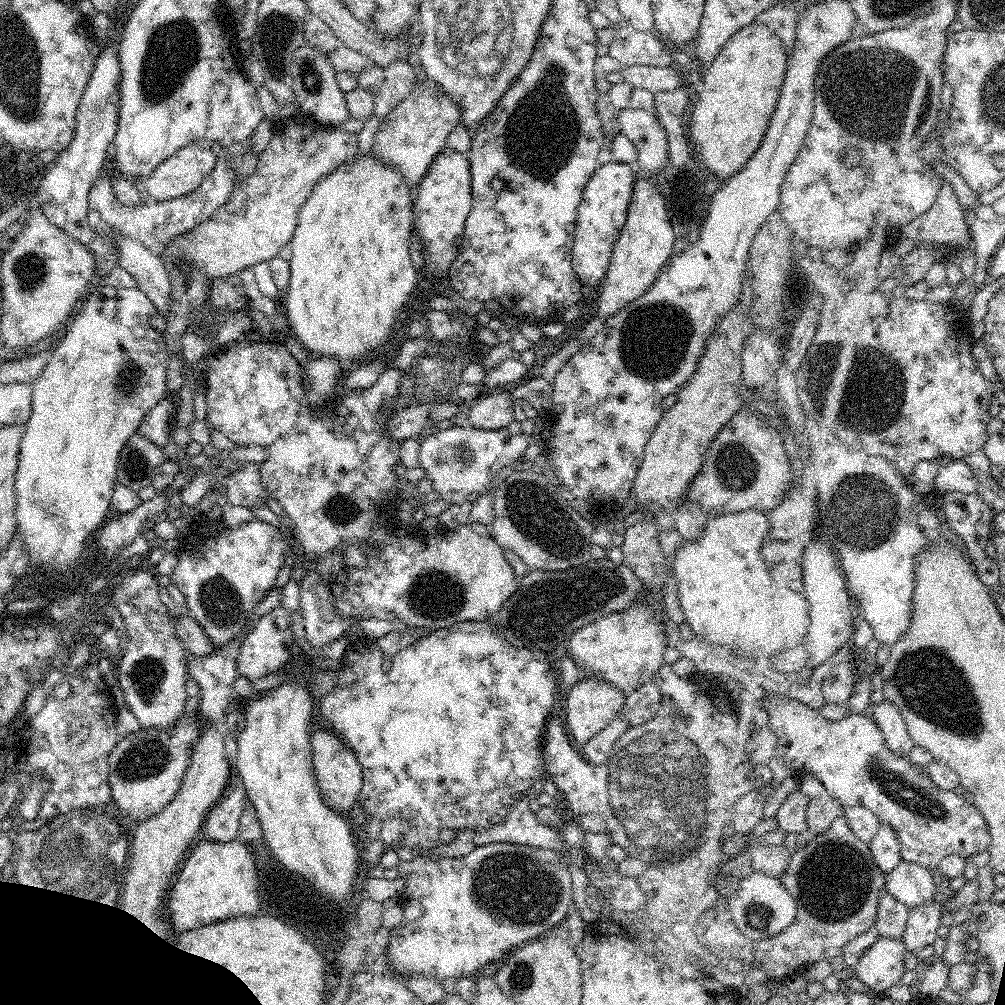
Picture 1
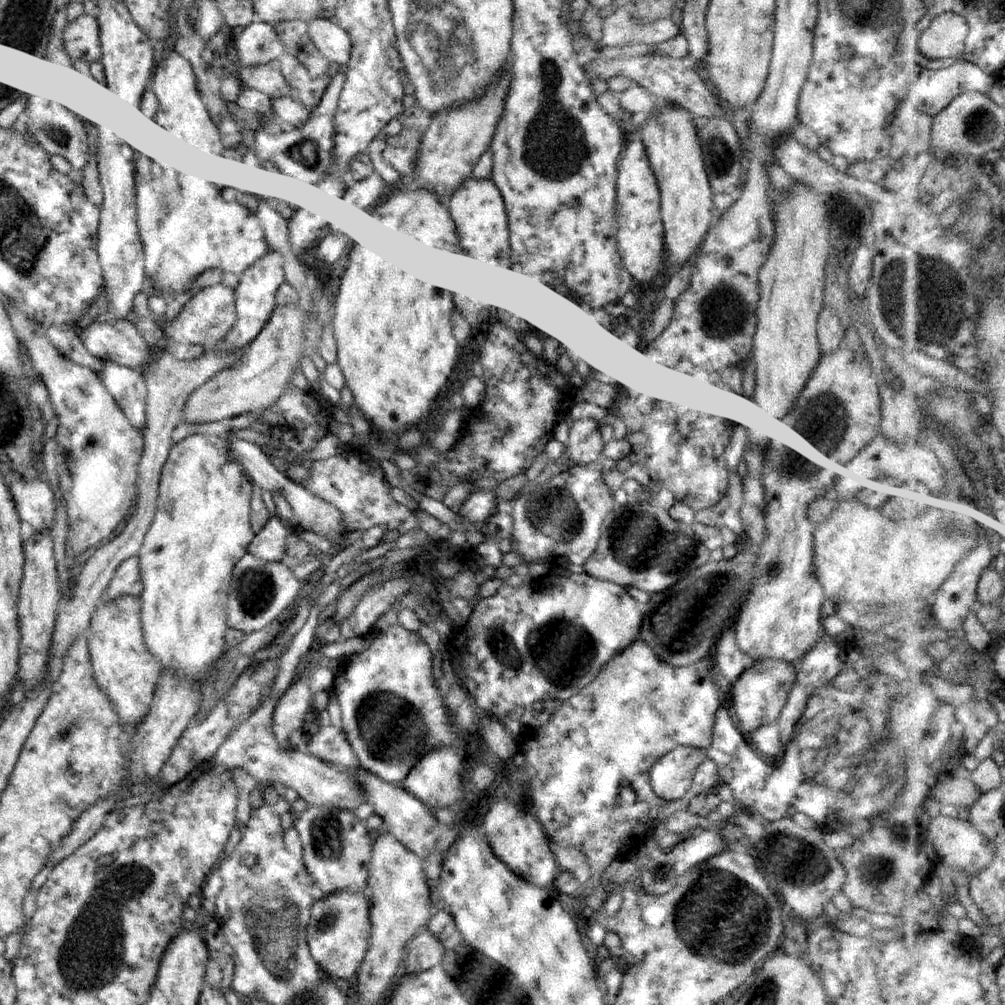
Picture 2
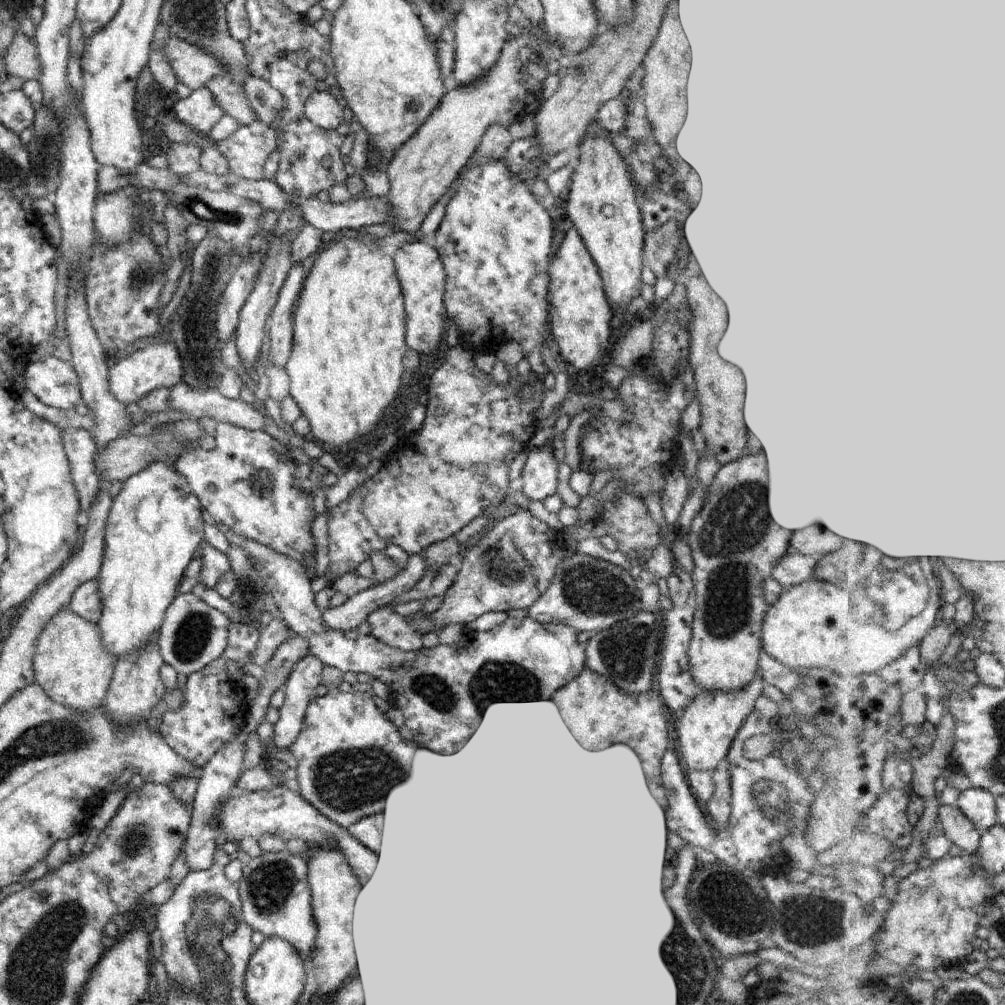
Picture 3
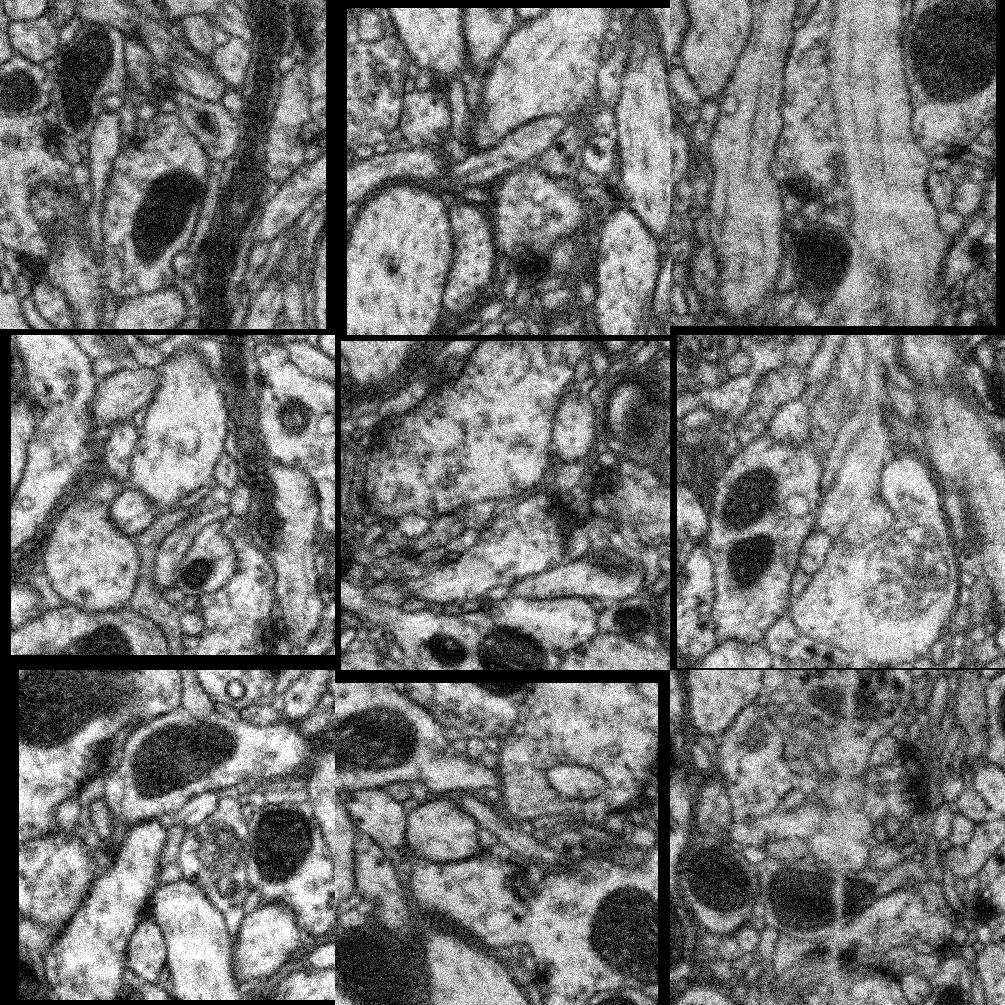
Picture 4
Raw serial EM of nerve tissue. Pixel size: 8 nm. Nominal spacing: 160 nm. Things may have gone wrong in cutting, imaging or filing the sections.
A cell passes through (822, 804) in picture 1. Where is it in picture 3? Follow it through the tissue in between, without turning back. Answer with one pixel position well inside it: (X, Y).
(959, 828)

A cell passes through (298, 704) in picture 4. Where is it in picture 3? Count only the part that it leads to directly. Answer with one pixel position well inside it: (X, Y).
(301, 689)

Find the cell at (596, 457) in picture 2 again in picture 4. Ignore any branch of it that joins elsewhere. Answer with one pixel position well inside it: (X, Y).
(574, 431)

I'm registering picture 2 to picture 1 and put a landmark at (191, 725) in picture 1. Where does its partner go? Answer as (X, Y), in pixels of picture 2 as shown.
(372, 853)

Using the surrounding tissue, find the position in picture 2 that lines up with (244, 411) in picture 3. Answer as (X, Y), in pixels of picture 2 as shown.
(296, 370)

